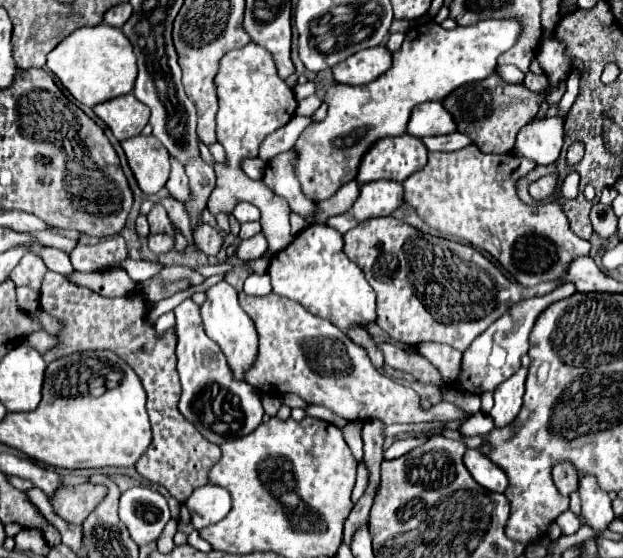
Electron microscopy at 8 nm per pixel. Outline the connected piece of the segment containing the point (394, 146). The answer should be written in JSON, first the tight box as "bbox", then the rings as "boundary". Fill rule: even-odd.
{"bbox":[356,134,428,184],"boundary":[[[402,134],[396,138],[378,140],[362,158],[356,180],[360,184],[374,180],[406,180],[410,174],[422,170],[428,162],[428,150],[416,136]]]}

